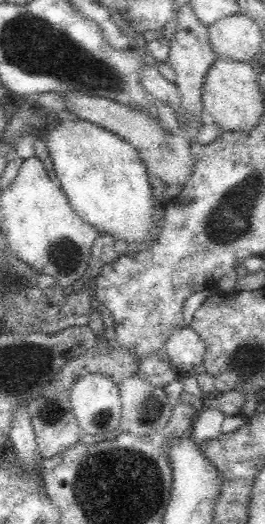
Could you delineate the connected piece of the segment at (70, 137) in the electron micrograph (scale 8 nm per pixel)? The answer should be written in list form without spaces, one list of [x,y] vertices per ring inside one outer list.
[[[66,120],[57,124],[48,135],[48,154],[54,162],[54,170],[60,178],[59,185],[66,195],[72,210],[101,234],[108,234],[122,239],[128,244],[142,242],[152,230],[154,199],[152,183],[144,161],[136,148],[120,139],[115,133],[100,128],[97,124],[88,124],[84,120]]]

